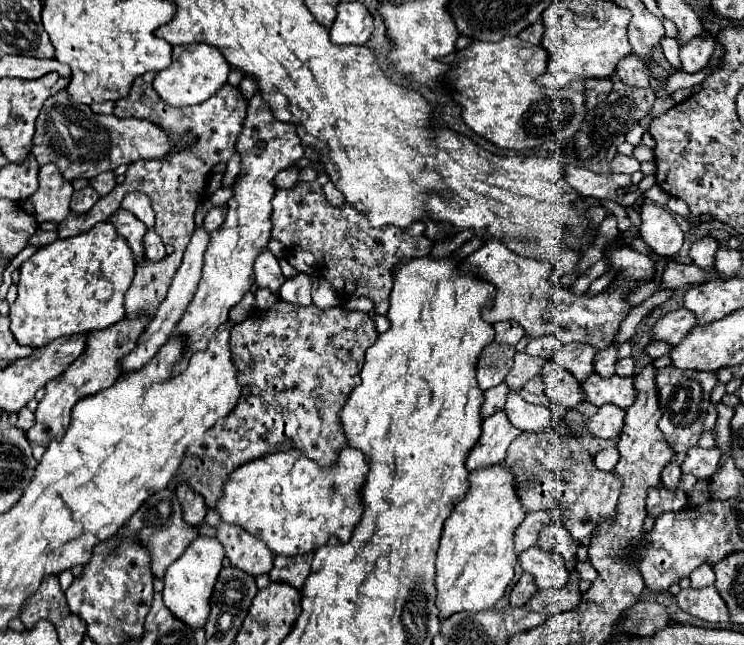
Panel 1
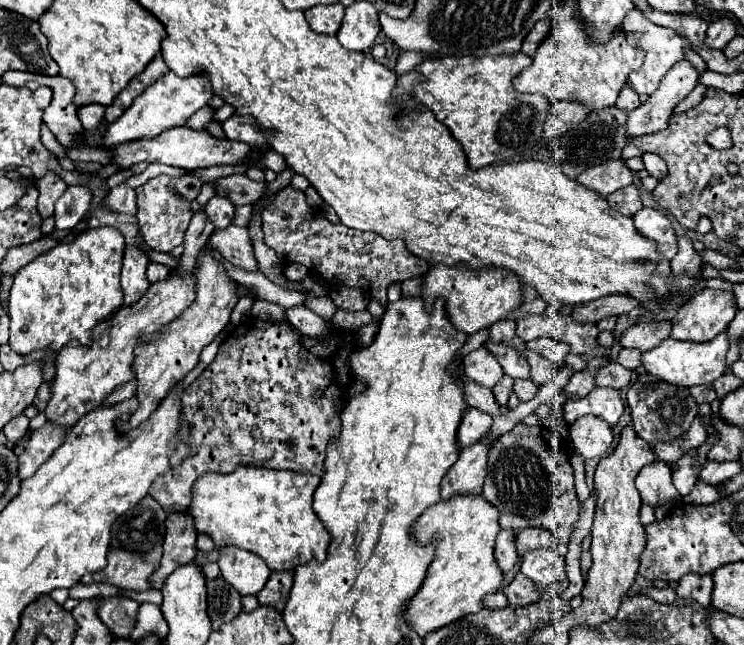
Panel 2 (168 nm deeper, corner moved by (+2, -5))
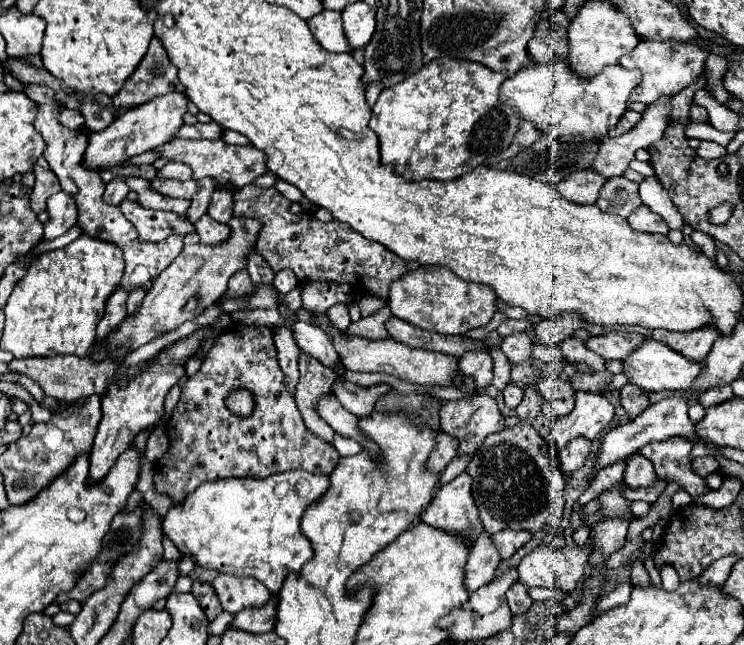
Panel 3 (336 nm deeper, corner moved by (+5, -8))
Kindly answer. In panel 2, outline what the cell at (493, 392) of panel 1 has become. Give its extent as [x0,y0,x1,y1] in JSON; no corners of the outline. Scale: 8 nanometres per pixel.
[457,408,493,448]

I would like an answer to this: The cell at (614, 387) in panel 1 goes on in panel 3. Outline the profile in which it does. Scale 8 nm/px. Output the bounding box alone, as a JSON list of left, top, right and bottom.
[550,393,614,451]

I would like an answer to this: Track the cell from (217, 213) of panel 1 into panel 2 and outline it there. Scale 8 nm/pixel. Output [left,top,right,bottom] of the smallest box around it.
[203,196,235,230]

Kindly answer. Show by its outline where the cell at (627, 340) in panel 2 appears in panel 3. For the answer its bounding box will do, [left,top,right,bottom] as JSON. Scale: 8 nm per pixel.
[586,331,644,361]

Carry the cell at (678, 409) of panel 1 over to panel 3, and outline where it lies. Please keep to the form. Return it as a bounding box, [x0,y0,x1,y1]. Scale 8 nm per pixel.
[620,383,648,419]

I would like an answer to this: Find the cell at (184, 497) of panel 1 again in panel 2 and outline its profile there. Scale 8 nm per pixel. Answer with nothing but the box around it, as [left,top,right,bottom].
[151,512,197,588]

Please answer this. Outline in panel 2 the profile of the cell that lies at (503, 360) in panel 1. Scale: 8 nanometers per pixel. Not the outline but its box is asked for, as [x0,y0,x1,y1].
[463,348,503,388]

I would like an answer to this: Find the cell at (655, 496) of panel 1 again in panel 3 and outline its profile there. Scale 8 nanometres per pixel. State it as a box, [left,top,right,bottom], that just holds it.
[624,453,656,489]

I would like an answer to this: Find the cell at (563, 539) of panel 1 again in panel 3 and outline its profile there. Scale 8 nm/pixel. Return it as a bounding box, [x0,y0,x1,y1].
[490,529,532,559]

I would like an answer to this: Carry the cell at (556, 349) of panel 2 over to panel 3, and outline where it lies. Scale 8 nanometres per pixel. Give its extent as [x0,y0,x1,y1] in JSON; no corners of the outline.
[500,333,532,363]

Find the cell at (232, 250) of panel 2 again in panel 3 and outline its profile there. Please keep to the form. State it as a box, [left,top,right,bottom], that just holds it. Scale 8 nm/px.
[194,213,230,245]

